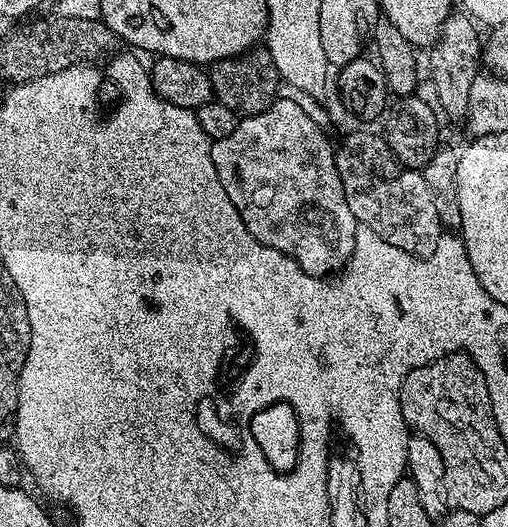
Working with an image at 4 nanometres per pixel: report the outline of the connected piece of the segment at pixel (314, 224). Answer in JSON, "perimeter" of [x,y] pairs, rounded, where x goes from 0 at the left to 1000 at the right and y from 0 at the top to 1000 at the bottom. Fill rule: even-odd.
{"perimeter":[[[547,184],[537,194],[535,201],[533,195],[520,199],[514,213],[472,222],[457,241],[451,258],[417,268],[411,298],[415,298],[419,311],[427,319],[427,334],[443,357],[443,364],[451,364],[451,380],[459,380],[459,395],[467,395],[482,433],[508,459],[524,467],[535,467],[541,474],[565,482],[600,518],[612,520],[618,528],[644,528],[646,524],[665,522],[675,507],[681,505],[683,495],[695,486],[703,423],[687,387],[679,380],[679,357],[671,357],[671,334],[663,326],[663,311],[659,309],[661,279],[657,275],[652,277],[650,266],[644,264],[642,252],[646,249],[618,233],[600,216],[591,199],[577,195],[573,190]]]}

